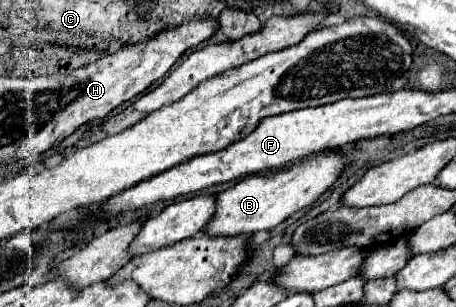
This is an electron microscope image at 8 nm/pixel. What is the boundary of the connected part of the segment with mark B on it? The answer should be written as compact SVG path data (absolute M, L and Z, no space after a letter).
M319 153L311 159L303 159L281 171L267 175L249 175L225 193L217 195L217 211L207 223L205 231L209 235L241 235L255 231L269 231L283 223L289 215L313 205L331 185L341 177L343 169L349 165L349 159L341 153Z

